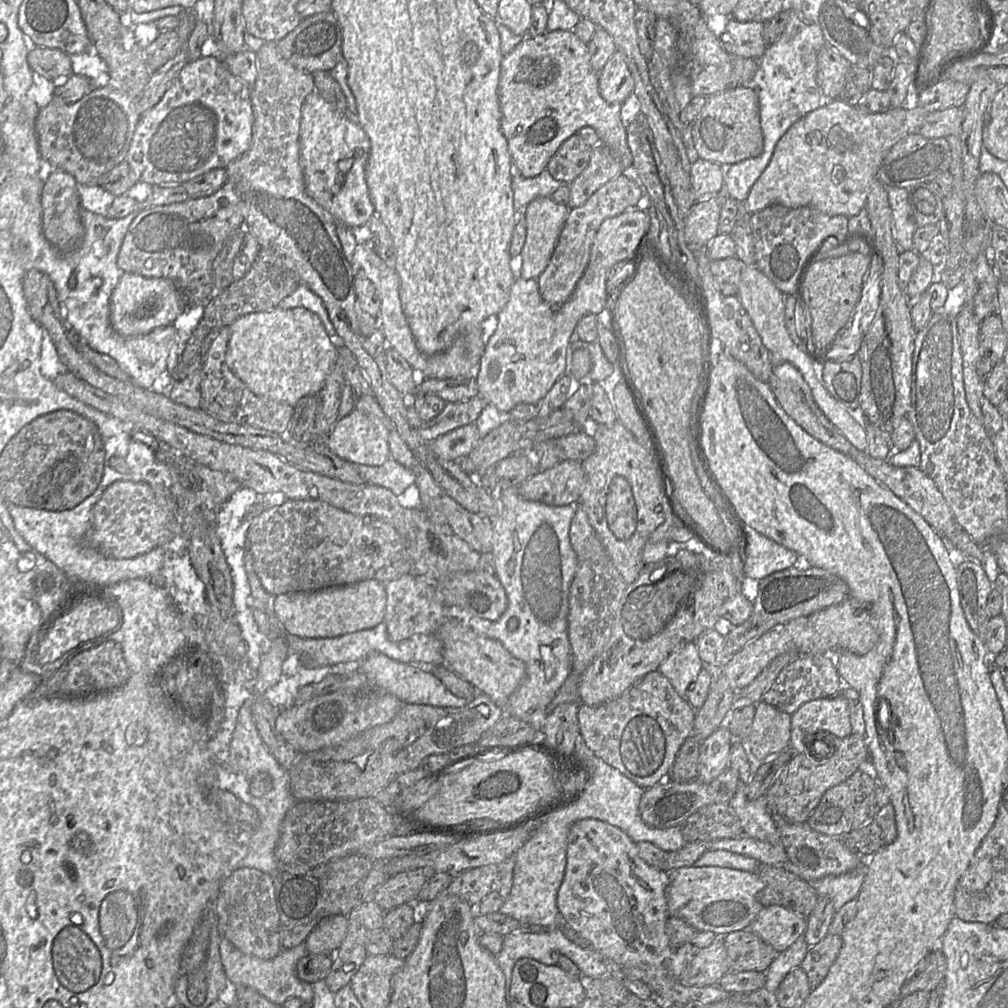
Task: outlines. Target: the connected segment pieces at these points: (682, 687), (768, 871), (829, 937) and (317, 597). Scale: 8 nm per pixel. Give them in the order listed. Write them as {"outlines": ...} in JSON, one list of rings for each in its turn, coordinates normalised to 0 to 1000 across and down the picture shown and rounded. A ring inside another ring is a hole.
{"outlines":[[[[682,637],[665,649],[653,666],[665,676],[674,690],[681,692],[684,681],[690,675],[697,661],[689,637]]],[[[754,856],[751,865],[757,881],[751,892],[759,900],[776,899],[801,911],[810,900],[813,889],[805,875],[777,860]]],[[[821,926],[812,937],[802,941],[794,959],[801,966],[805,982],[811,980],[820,968],[834,939],[834,929]]],[[[365,574],[315,586],[279,589],[270,594],[270,603],[285,628],[300,633],[327,633],[368,624],[379,618],[383,587],[380,578]]]]}

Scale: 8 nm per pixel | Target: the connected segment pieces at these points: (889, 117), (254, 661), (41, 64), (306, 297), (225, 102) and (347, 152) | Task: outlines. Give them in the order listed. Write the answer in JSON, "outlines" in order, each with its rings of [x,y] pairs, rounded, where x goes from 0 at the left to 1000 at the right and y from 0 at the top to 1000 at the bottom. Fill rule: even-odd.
{"outlines":[[[[833,98],[822,100],[785,124],[772,140],[763,163],[747,183],[738,199],[740,209],[747,212],[772,202],[783,206],[801,204],[823,214],[836,213],[843,216],[850,213],[858,204],[879,153],[897,136],[910,133],[921,112],[924,111],[903,101],[876,111],[861,112]]],[[[245,603],[234,610],[239,630],[245,641],[245,655],[248,663],[255,667],[258,661],[258,652],[269,642],[269,635],[256,625],[250,606]]],[[[34,46],[27,61],[34,73],[56,82],[72,73],[68,55],[59,49]]],[[[298,282],[290,292],[280,297],[275,305],[279,307],[300,305],[310,309],[317,315],[324,332],[332,338],[334,337],[333,327],[326,316],[319,297],[303,282]]],[[[199,56],[195,60],[185,63],[172,79],[160,99],[143,112],[135,125],[124,159],[133,171],[136,181],[145,181],[151,185],[178,184],[188,180],[197,174],[203,173],[206,170],[215,167],[224,167],[228,161],[246,150],[250,142],[250,124],[252,120],[248,92],[249,86],[240,77],[232,74],[223,65],[221,61],[214,56]]],[[[311,89],[304,95],[299,106],[297,144],[298,162],[306,193],[324,208],[334,221],[347,226],[362,222],[372,211],[372,206],[362,177],[367,140],[361,129],[342,110],[336,109]]]]}

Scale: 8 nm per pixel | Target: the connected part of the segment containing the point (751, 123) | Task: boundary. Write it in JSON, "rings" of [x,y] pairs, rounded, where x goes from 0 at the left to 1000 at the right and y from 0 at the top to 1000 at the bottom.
{"rings":[[[733,84],[700,96],[702,96],[700,103],[686,122],[687,137],[693,157],[716,165],[724,165],[736,159],[753,155],[757,151],[758,137],[754,121],[753,97],[748,86]]]}

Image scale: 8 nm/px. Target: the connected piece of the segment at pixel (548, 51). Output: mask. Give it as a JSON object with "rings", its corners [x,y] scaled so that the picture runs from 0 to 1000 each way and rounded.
{"rings":[[[543,30],[541,33],[534,36],[521,37],[506,52],[500,54],[496,66],[494,96],[498,112],[497,129],[503,138],[510,168],[513,168],[519,176],[528,177],[543,168],[546,157],[550,154],[557,143],[580,125],[586,125],[591,129],[596,142],[602,144],[614,159],[618,167],[618,172],[627,169],[628,156],[622,141],[621,126],[617,123],[615,118],[616,103],[604,102],[596,95],[594,90],[594,71],[590,70],[586,64],[583,45],[575,40],[567,30]]]}

